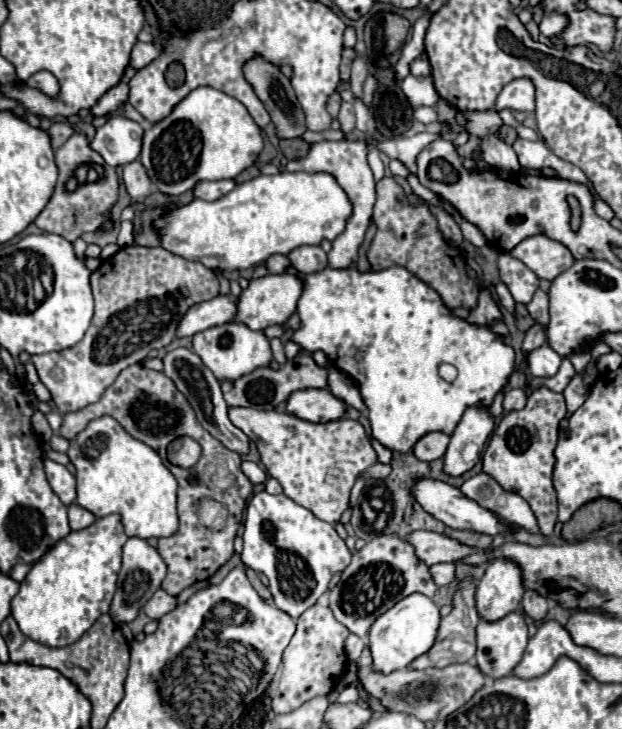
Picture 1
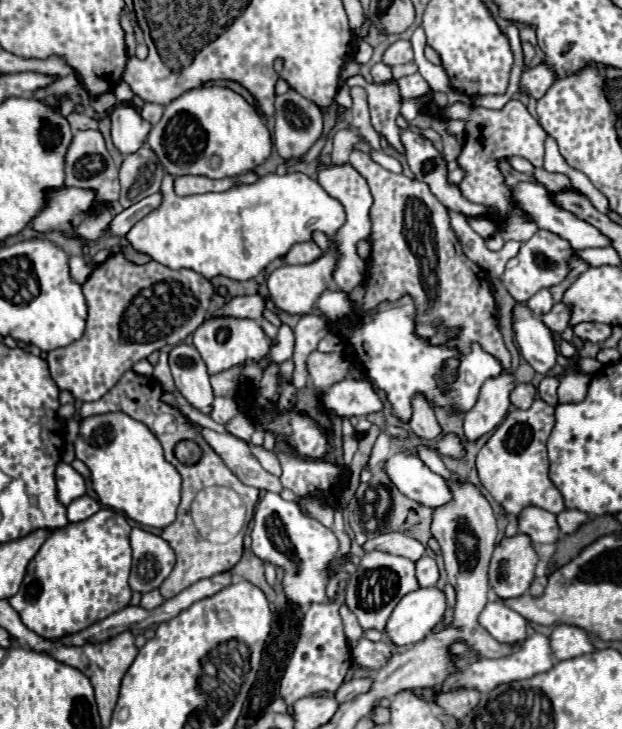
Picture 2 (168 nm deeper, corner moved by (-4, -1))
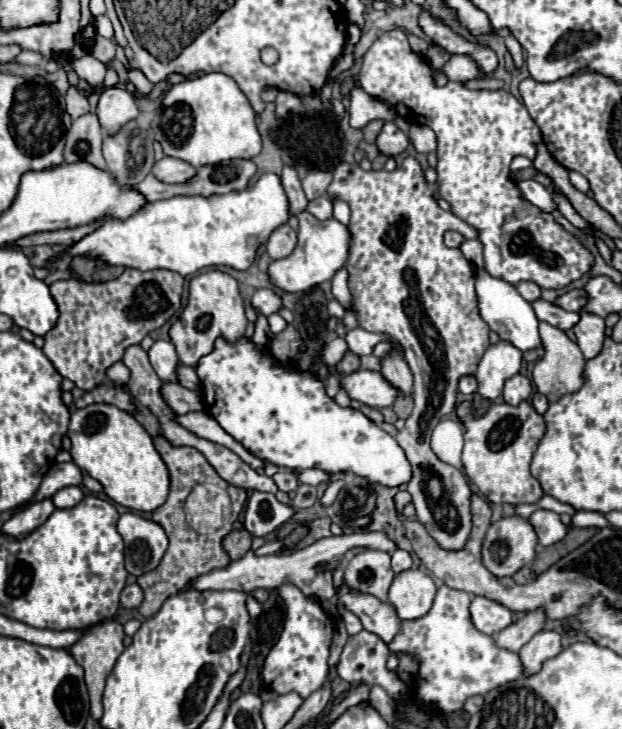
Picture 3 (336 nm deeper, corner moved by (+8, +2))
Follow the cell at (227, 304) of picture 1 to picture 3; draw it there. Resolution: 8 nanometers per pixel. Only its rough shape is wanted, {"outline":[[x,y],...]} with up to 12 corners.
{"outline":[[256,290],[252,308],[258,314],[274,314],[282,308],[274,290]]}

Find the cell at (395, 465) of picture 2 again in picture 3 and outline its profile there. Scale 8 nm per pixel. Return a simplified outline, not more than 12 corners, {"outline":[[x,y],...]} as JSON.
{"outline":[[250,340],[198,362],[206,412],[290,470],[412,480],[400,444]]}

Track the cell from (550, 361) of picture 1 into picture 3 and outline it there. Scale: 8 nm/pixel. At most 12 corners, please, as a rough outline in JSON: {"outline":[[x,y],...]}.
{"outline":[[476,274],[480,316],[520,348],[542,344],[538,318],[518,290]]}

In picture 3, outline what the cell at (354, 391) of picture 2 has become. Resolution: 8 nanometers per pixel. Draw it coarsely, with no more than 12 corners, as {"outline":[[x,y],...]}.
{"outline":[[356,370],[340,378],[350,400],[386,408],[398,396],[382,374]]}

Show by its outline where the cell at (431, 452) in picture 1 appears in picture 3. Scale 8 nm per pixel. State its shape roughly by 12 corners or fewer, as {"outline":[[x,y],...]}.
{"outline":[[400,352],[382,360],[382,374],[402,396],[412,394],[412,372]]}

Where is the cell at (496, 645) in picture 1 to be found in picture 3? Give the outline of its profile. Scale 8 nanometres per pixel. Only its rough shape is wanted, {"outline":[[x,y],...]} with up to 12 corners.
{"outline":[[484,596],[472,598],[472,624],[492,636],[512,624],[512,612]]}

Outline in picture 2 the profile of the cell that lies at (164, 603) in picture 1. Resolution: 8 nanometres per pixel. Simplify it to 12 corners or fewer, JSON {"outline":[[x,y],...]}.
{"outline":[[158,589],[144,593],[140,607],[156,609],[164,603]]}

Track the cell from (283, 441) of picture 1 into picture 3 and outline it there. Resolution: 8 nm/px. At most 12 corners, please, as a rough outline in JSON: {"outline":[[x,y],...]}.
{"outline":[[164,384],[162,396],[176,414],[204,410],[202,392]]}

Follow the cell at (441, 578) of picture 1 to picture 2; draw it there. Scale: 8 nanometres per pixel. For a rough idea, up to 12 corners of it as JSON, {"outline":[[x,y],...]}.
{"outline":[[422,555],[416,565],[420,587],[438,581],[436,561]]}

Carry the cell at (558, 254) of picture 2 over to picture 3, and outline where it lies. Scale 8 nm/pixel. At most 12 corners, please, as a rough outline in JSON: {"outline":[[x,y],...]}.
{"outline":[[402,30],[360,86],[438,138],[440,196],[486,272],[564,288],[592,266],[520,198],[540,128],[504,90],[438,88]]}

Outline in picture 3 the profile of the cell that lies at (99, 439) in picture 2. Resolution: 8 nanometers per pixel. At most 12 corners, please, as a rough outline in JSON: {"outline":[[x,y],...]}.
{"outline":[[112,404],[70,416],[72,460],[112,502],[154,512],[170,490],[150,434]]}

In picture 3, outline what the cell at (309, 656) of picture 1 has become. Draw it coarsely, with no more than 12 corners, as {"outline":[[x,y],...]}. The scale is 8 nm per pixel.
{"outline":[[282,586],[286,622],[264,662],[278,694],[308,698],[328,678],[334,621]]}

